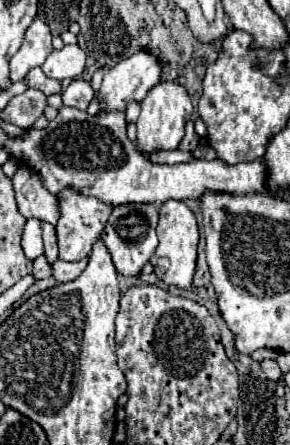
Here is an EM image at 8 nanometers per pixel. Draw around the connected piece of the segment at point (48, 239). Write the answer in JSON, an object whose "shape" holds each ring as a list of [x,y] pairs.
{"shape":[[[41,224],[43,228],[43,244],[45,244],[45,258],[49,264],[55,264],[59,260],[57,256],[57,238],[55,238],[55,228],[51,224]]]}

